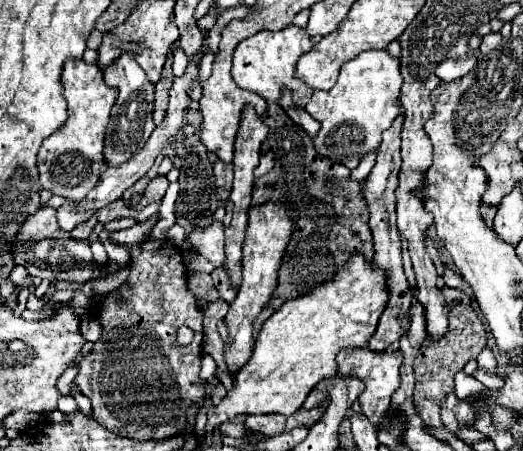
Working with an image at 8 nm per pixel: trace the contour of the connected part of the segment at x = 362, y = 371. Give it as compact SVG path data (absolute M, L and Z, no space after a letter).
M361 347L361 349L341 349L341 353L337 355L337 363L339 363L339 373L345 375L357 375L363 383L365 383L365 391L359 395L359 405L361 405L361 413L365 413L365 417L377 425L383 421L385 413L389 411L389 401L393 391L399 385L399 367L403 363L401 351L395 351L387 357L387 353L377 353L371 351L369 347Z

